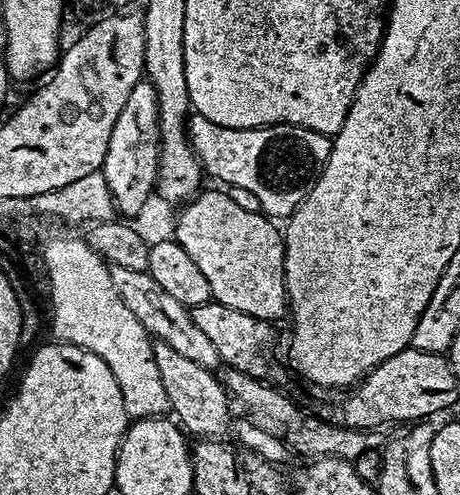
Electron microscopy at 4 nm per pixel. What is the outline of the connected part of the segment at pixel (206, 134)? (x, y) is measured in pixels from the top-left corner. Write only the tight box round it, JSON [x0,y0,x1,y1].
[188,112,331,219]

